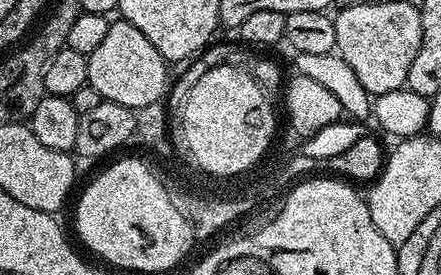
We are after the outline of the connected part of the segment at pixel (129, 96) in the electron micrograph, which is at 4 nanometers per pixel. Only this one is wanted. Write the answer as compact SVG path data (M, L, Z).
M124 20L110 21L107 36L103 36L95 52L88 54L87 61L88 85L93 86L106 102L123 104L136 112L140 106L162 101L166 97L165 57L157 51L155 44L151 44L151 40L147 40L147 36L143 36L143 32L139 32L139 28L135 28L135 24Z

